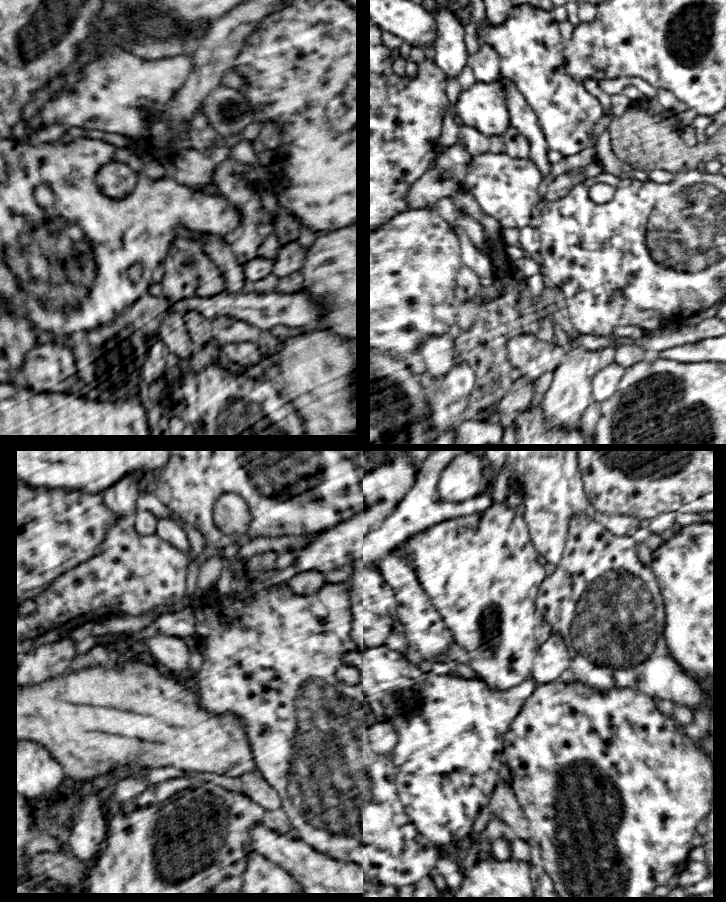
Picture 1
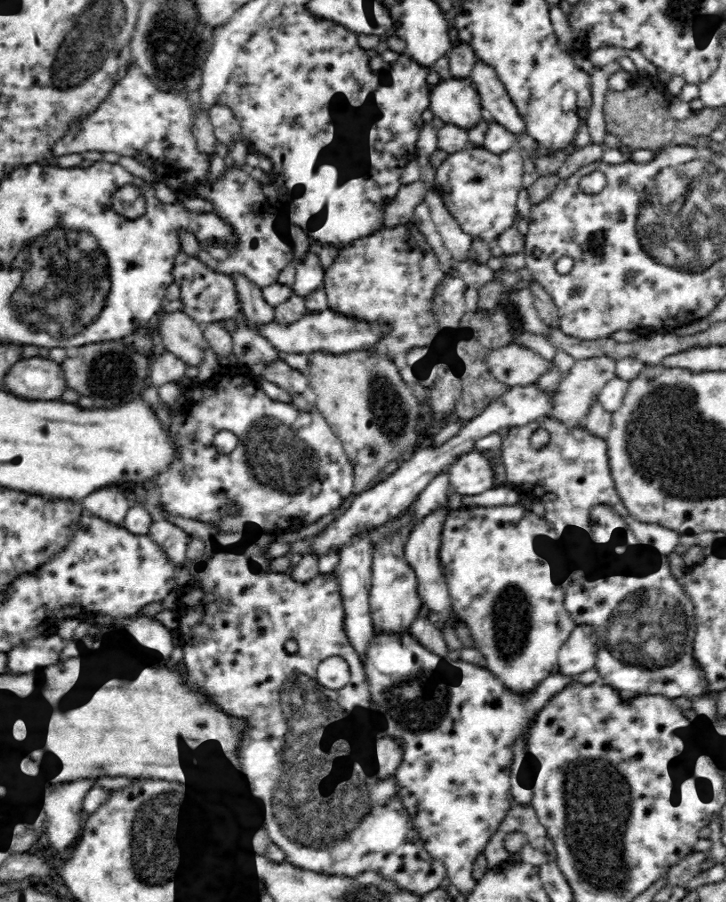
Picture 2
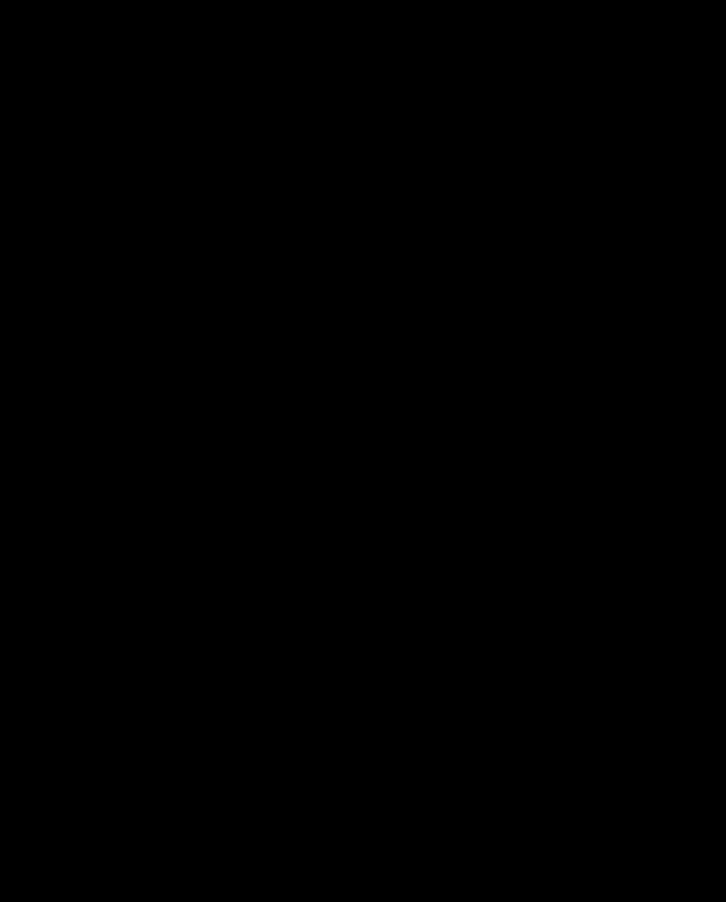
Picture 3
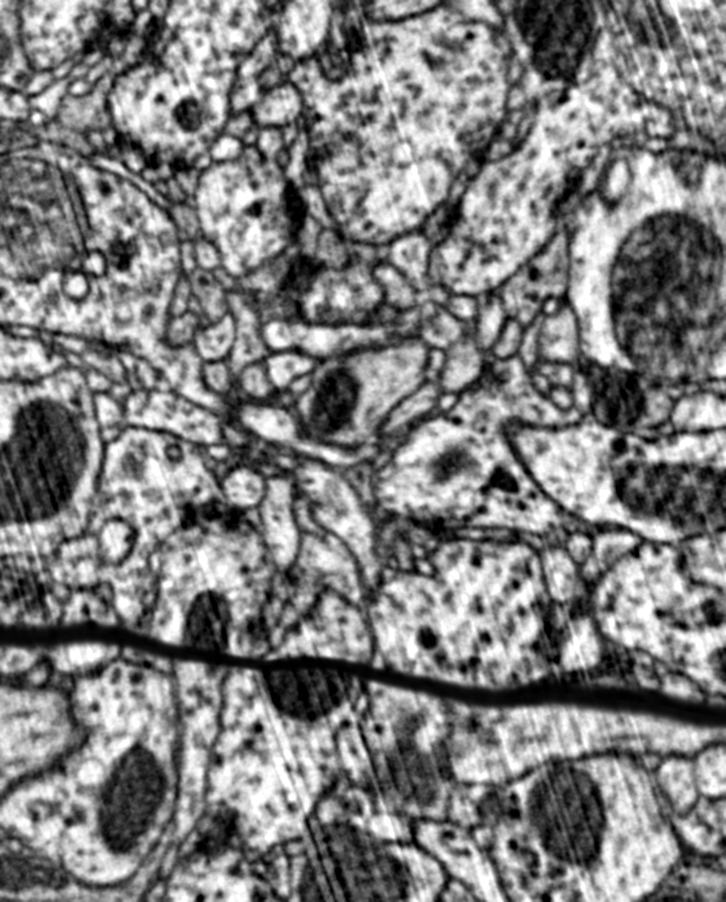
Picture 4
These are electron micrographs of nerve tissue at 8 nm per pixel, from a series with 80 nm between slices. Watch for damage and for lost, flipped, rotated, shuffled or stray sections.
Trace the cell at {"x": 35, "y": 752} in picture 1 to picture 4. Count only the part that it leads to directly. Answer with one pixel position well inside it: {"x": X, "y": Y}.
{"x": 718, "y": 772}

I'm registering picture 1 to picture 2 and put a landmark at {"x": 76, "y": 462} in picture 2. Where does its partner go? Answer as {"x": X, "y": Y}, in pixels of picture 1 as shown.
{"x": 99, "y": 460}

